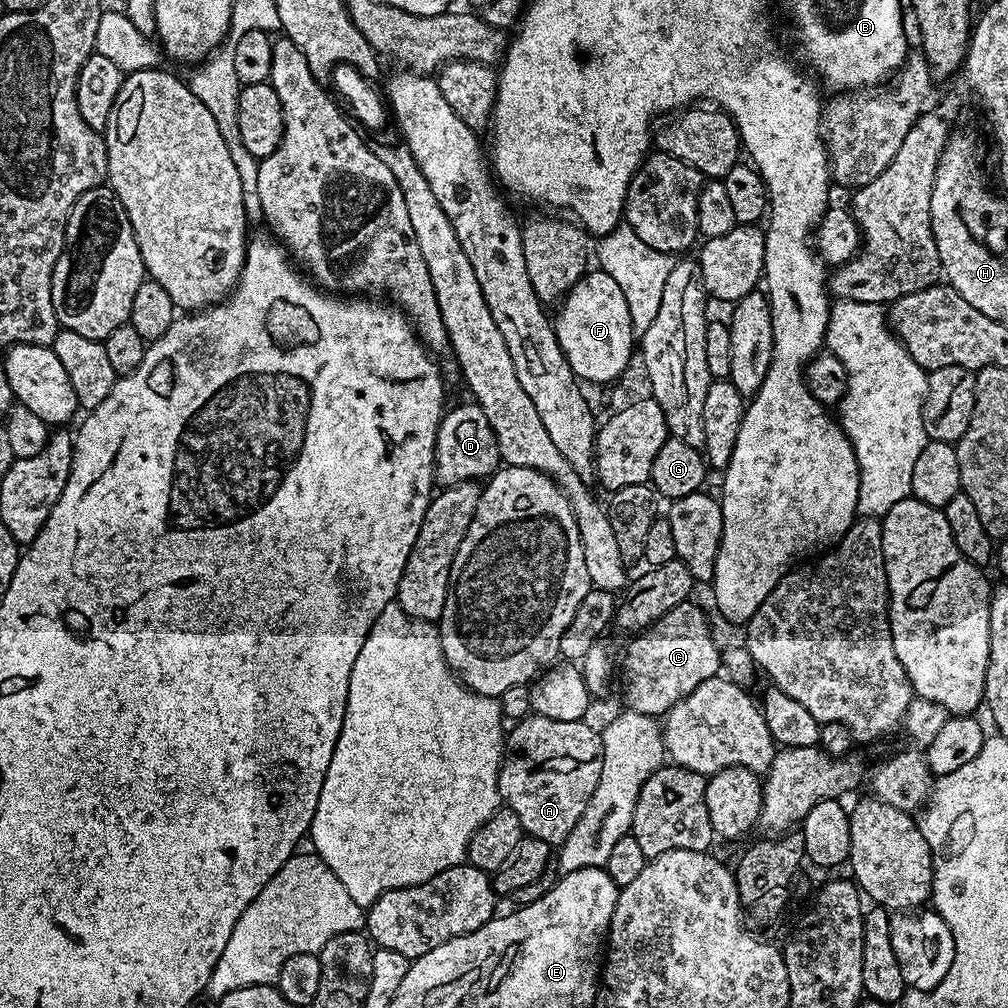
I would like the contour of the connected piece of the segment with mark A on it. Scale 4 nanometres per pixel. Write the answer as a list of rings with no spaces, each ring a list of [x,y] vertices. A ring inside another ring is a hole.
[[[529,714],[523,720],[513,723],[510,731],[506,736],[506,751],[504,761],[500,763],[500,799],[510,810],[514,810],[514,814],[518,814],[518,822],[522,822],[525,833],[534,838],[542,838],[542,842],[553,846],[560,846],[564,839],[570,834],[578,820],[582,816],[582,812],[586,809],[587,803],[594,794],[595,787],[602,778],[602,735],[599,731],[596,732],[584,720],[571,720],[570,722],[558,722],[554,718],[546,718]]]

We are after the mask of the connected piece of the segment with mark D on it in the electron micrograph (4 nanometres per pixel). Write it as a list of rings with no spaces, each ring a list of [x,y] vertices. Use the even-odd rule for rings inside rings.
[[[475,402],[449,407],[440,419],[436,435],[436,467],[434,476],[441,485],[447,486],[474,480],[483,481],[501,467],[502,461],[495,432],[479,405]]]

